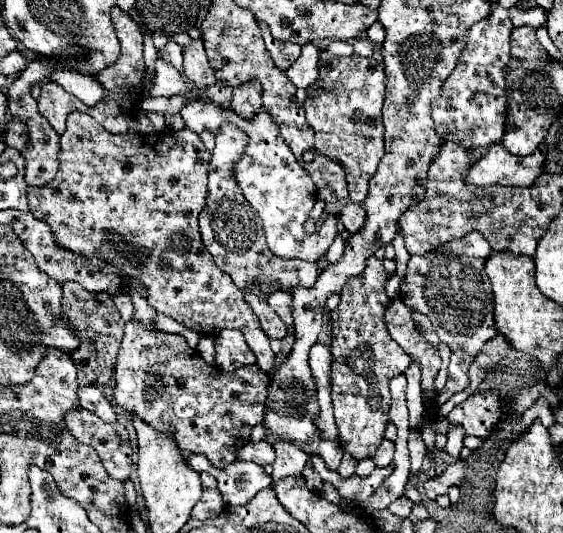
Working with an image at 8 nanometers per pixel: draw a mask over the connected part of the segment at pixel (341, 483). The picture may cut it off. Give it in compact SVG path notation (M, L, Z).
M313 454L311 458L309 458L309 464L311 464L311 468L321 476L321 480L323 482L329 482L329 484L333 484L337 490L339 490L339 494L341 494L341 498L349 498L349 502L365 502L367 498L371 498L373 496L373 492L383 484L383 480L393 472L393 464L389 464L389 466L385 466L385 468L375 468L373 470L373 474L369 474L369 476L365 476L365 478L361 478L359 474L353 474L353 476L349 476L349 478L343 478L339 472L335 472L335 470L329 470L327 468L327 464L325 462L321 462L321 458L317 456L317 454Z

